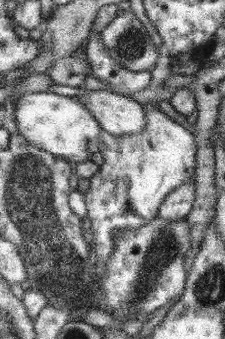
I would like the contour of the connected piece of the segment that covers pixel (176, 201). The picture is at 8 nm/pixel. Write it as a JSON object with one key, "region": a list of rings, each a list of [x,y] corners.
{"region":[[[189,181],[186,185],[173,191],[161,206],[159,217],[168,222],[186,220],[191,214],[196,199],[196,181]]]}

